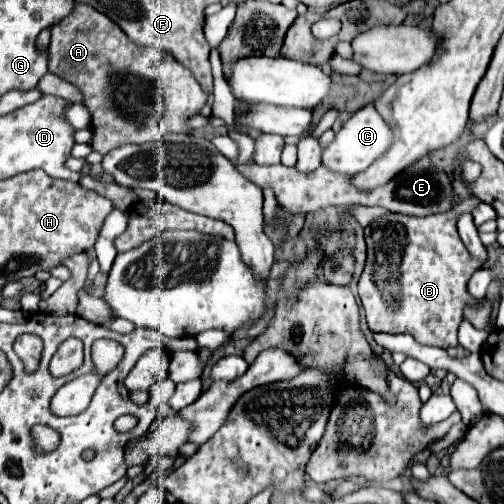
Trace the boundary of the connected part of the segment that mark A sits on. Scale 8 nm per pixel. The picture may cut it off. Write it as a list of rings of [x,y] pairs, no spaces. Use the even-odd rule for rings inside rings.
[[[75,2],[73,12],[61,22],[51,26],[51,44],[49,44],[49,72],[77,84],[85,92],[85,106],[91,112],[91,130],[93,130],[93,150],[107,154],[109,150],[121,144],[145,144],[163,138],[167,132],[185,132],[191,130],[185,126],[185,120],[205,104],[207,96],[203,94],[195,76],[183,64],[173,68],[173,56],[157,48],[137,48],[113,20],[97,12],[89,4]]]

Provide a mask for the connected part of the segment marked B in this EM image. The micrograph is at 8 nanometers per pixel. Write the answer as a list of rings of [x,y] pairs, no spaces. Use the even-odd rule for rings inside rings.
[[[470,194],[443,214],[415,218],[389,212],[371,220],[365,228],[367,264],[359,278],[359,298],[371,332],[411,334],[421,344],[445,350],[457,346],[463,310],[467,306],[481,308],[483,304],[467,288],[469,278],[481,270],[483,262],[469,254],[457,234],[455,220],[463,213],[471,213],[480,203]]]

